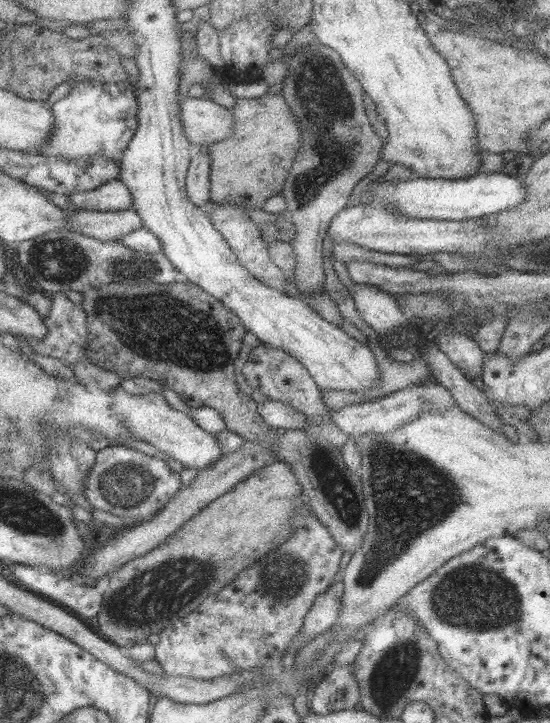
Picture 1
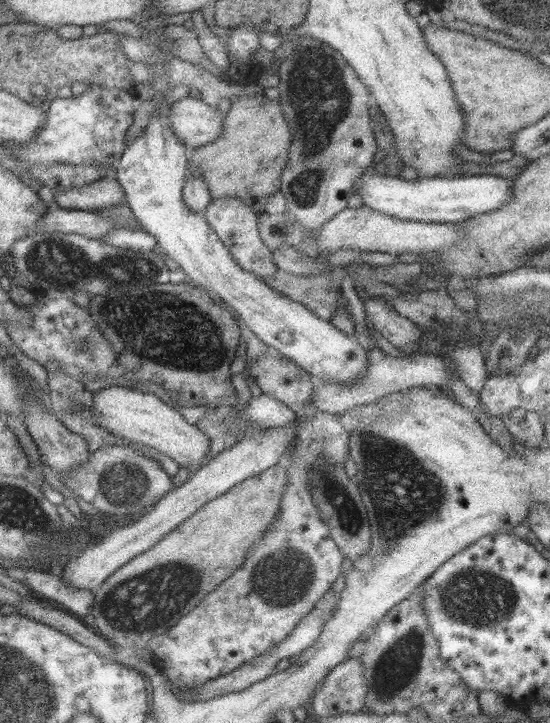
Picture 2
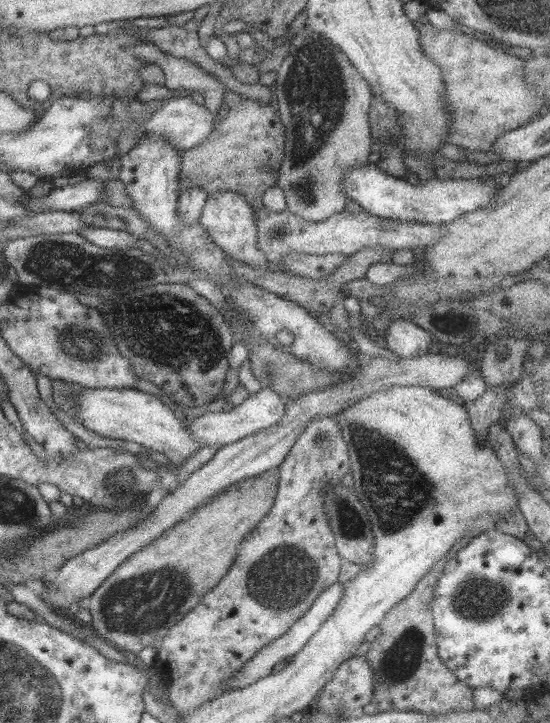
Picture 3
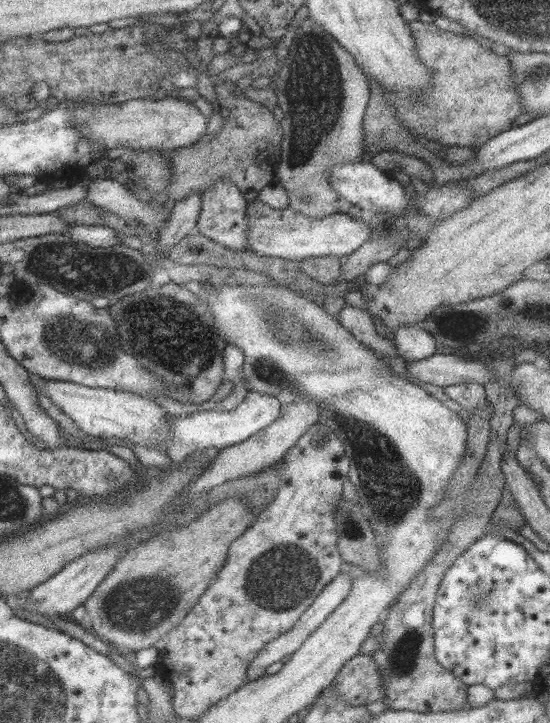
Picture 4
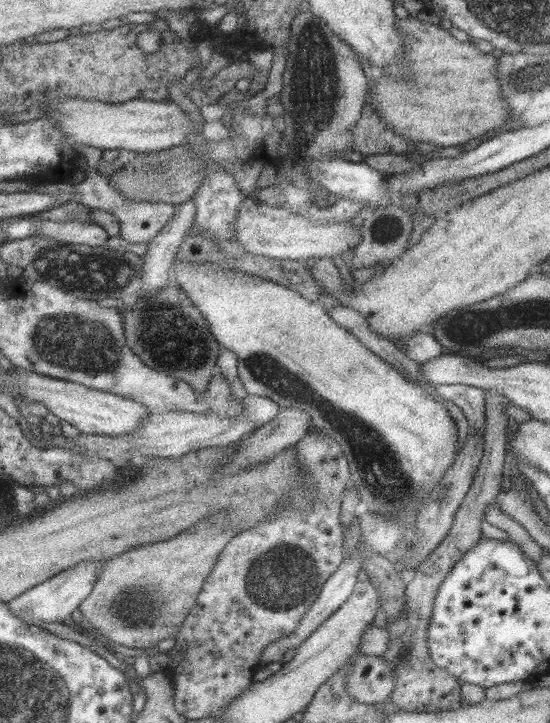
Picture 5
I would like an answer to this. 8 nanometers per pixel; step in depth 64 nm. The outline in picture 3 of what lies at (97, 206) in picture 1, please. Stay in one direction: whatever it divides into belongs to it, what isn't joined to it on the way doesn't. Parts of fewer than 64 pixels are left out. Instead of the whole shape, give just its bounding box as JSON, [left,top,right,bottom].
[26,179,104,213]

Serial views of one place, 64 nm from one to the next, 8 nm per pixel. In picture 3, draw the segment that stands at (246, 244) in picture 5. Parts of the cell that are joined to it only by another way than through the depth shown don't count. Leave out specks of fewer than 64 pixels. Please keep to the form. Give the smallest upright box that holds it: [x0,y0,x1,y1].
[254,207,440,257]

